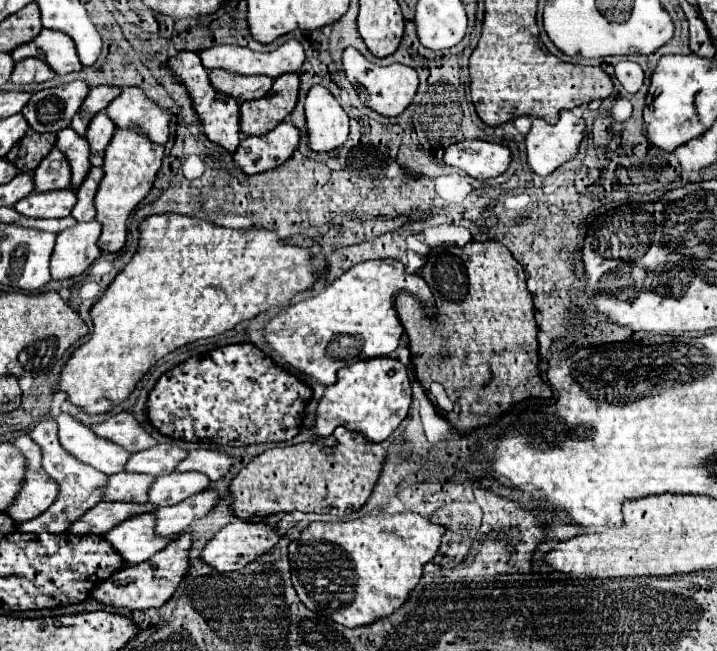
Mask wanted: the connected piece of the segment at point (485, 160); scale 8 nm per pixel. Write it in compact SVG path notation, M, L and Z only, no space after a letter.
M465 140L445 150L445 164L457 166L471 178L487 180L509 168L511 150L507 146L483 140Z

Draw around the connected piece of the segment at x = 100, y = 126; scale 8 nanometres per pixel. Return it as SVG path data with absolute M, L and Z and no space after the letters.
M99 112L91 120L87 134L85 134L85 138L89 140L89 146L91 146L91 166L103 164L103 152L105 152L105 146L109 144L109 140L113 138L113 132L115 132L115 124L107 118L105 112Z

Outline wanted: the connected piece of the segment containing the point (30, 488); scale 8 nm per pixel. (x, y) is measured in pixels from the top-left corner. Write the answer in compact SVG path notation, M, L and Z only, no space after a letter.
M21 434L11 444L15 444L23 452L23 456L27 458L27 468L25 468L21 494L9 506L7 514L15 522L27 522L43 514L51 506L51 502L55 502L59 494L59 486L55 486L55 482L51 482L51 476L47 476L47 472L43 470L41 450L37 442L29 438L29 434Z

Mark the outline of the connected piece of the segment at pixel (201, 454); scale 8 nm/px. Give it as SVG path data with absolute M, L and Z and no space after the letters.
M191 450L189 456L177 466L177 472L203 472L211 478L211 482L227 476L229 468L235 460L219 450Z

